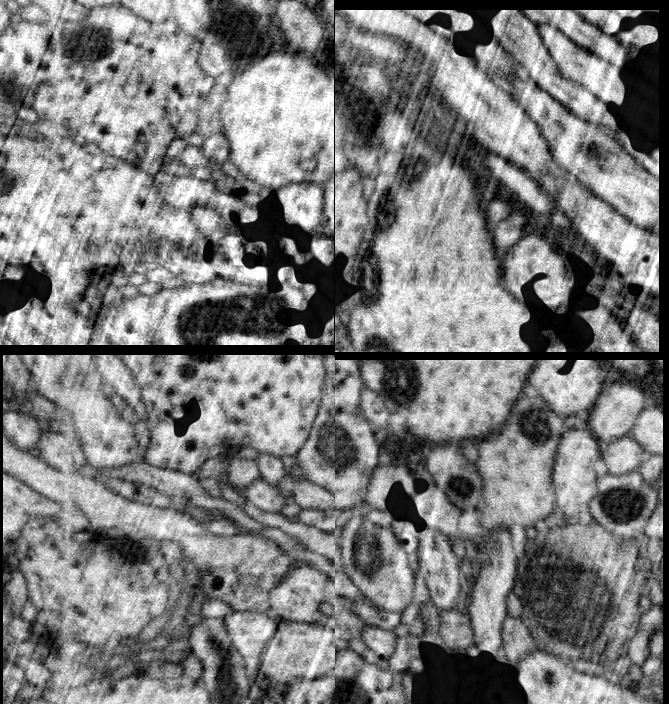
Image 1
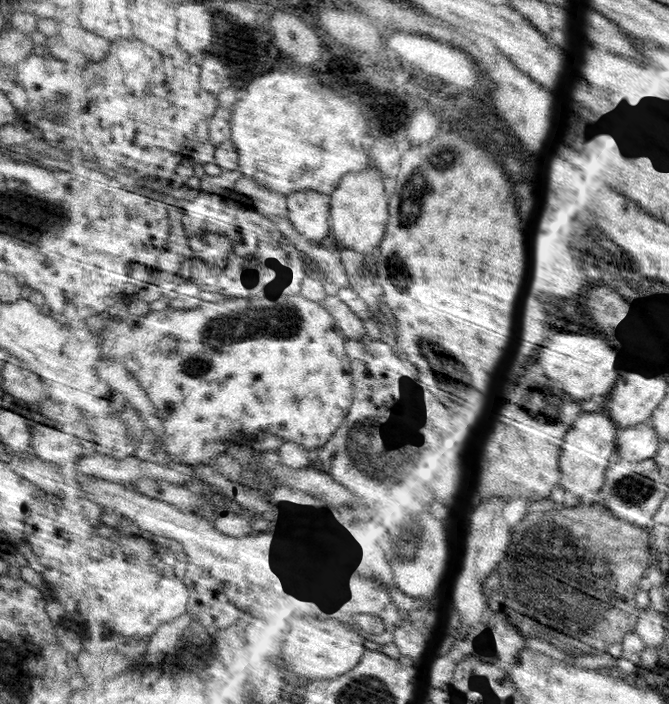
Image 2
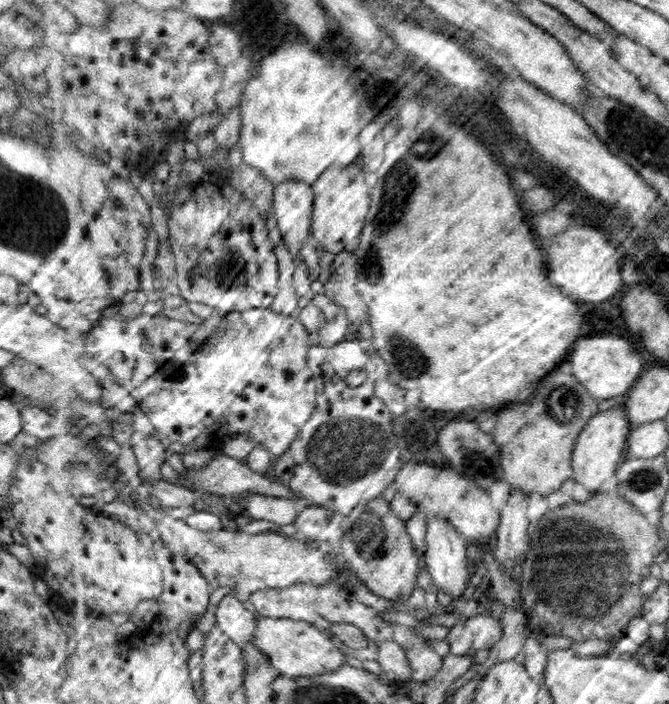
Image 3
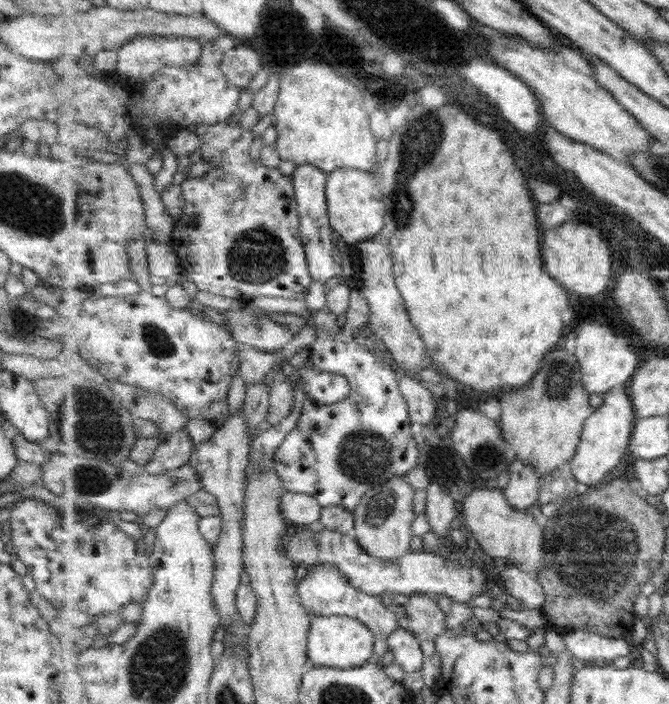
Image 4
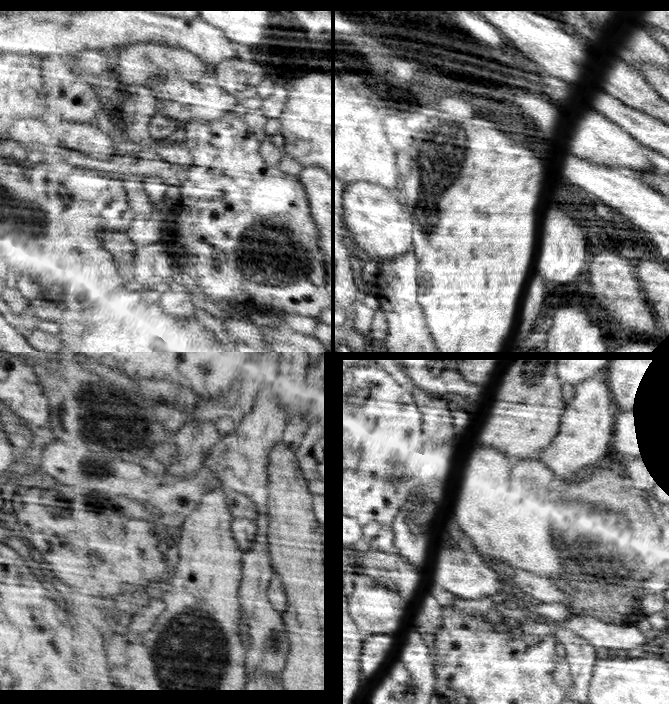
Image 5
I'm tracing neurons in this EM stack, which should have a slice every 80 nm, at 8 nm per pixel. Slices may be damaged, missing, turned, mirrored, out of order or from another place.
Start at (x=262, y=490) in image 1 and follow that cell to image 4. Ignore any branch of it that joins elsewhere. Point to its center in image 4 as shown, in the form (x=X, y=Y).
(x=300, y=509)

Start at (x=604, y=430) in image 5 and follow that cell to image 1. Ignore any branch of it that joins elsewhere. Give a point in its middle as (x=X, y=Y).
(x=576, y=480)

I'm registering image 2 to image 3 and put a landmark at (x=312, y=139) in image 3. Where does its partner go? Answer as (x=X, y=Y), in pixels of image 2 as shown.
(x=318, y=151)

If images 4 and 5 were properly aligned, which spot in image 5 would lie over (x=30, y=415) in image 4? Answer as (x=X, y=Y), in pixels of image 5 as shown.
(x=28, y=404)

